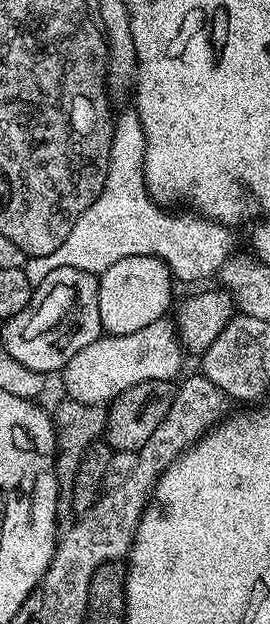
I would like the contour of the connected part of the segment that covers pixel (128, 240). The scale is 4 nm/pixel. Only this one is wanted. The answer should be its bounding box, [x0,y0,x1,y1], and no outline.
[24,109,233,288]

